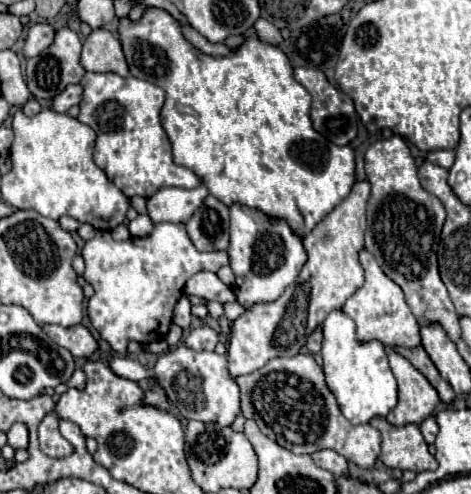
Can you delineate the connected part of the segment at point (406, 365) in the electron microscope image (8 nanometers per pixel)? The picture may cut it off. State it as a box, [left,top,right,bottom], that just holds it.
[386,351,440,427]

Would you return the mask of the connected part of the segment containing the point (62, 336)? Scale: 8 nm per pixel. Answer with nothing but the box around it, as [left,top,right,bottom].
[42,325,98,359]

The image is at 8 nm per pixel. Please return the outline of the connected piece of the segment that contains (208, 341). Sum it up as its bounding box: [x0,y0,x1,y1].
[182,325,218,351]

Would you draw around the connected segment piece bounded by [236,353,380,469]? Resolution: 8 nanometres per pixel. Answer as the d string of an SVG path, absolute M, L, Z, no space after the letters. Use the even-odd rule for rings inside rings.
M312 355L276 357L262 369L236 377L242 393L242 413L246 419L254 419L260 431L274 439L280 447L298 455L312 455L320 449L332 449L356 463L358 467L374 467L380 455L380 433L370 423L360 427L352 425L338 409L336 397L324 381L322 367Z

